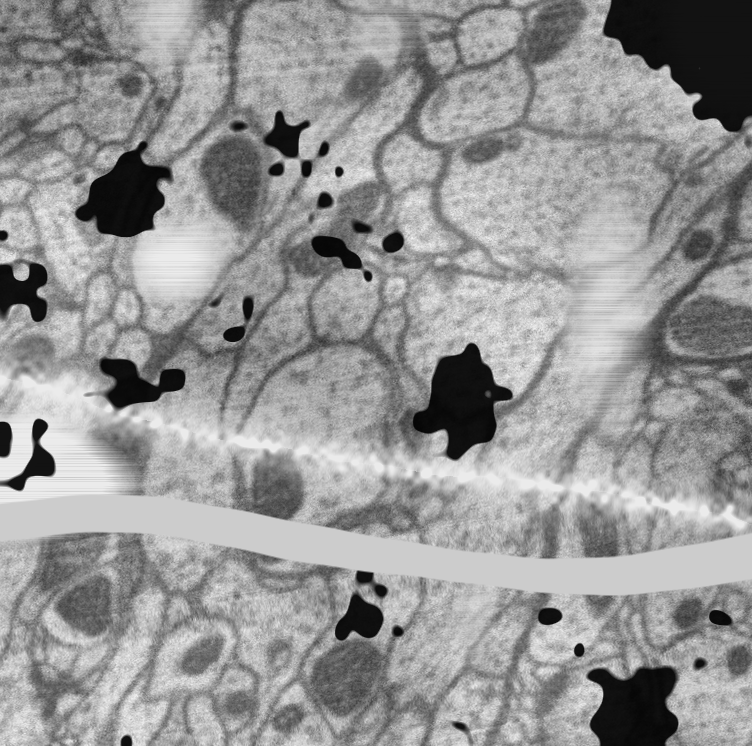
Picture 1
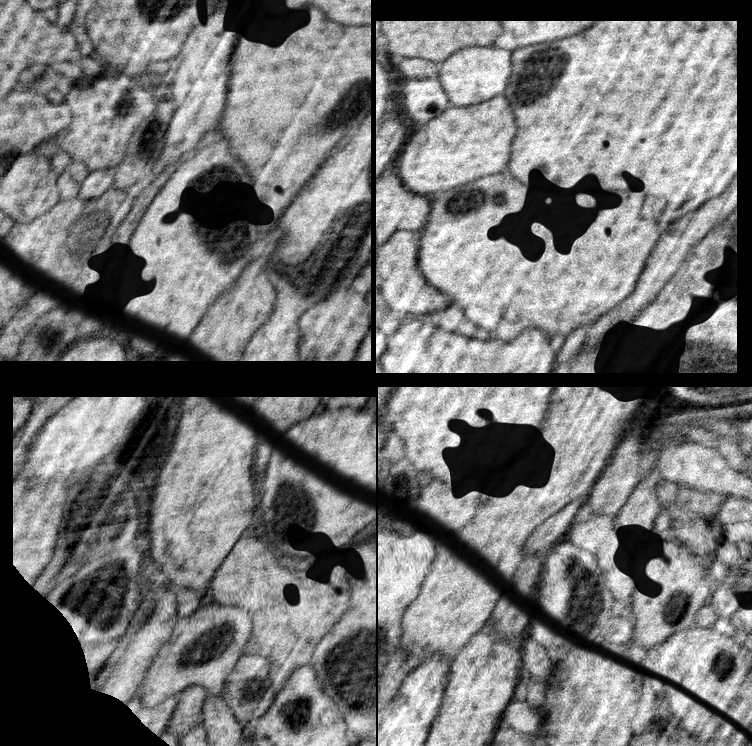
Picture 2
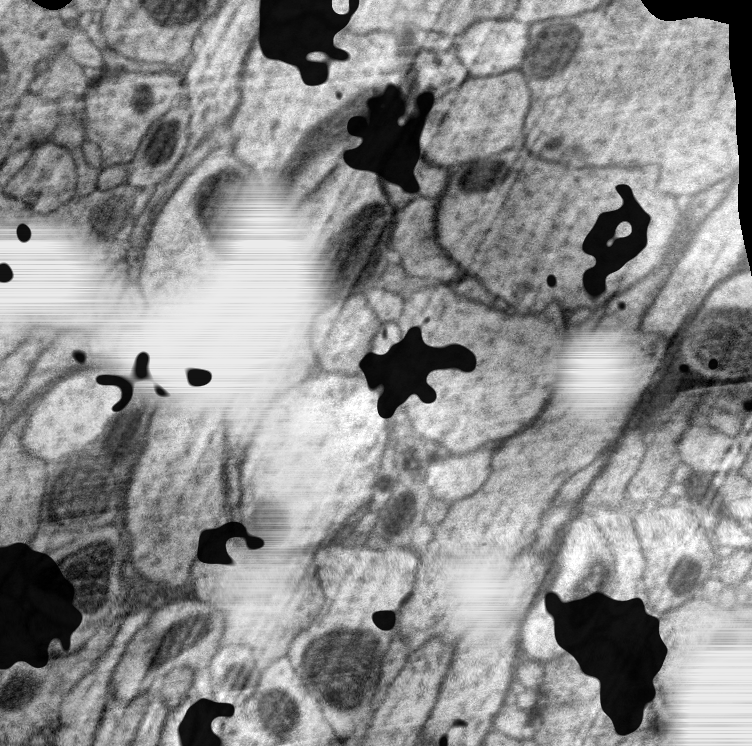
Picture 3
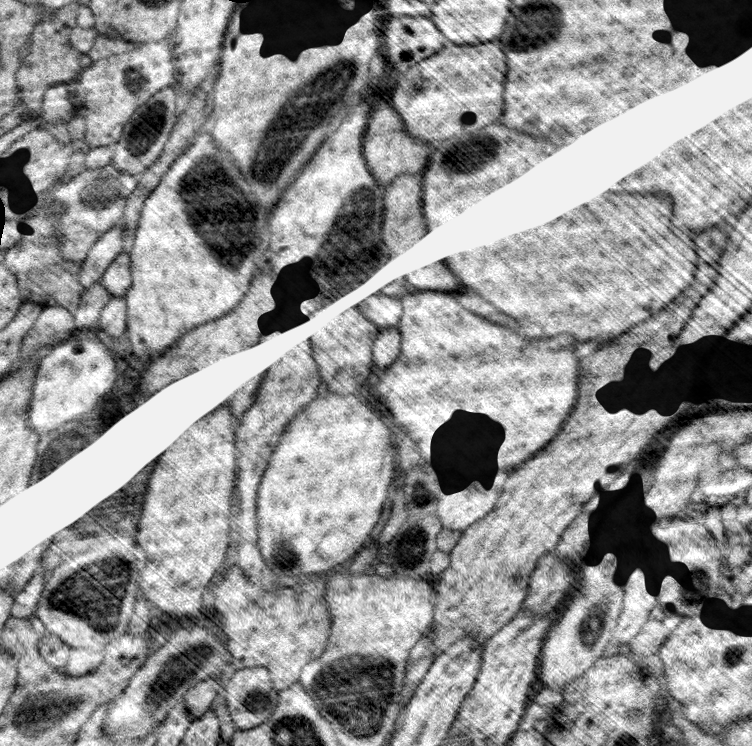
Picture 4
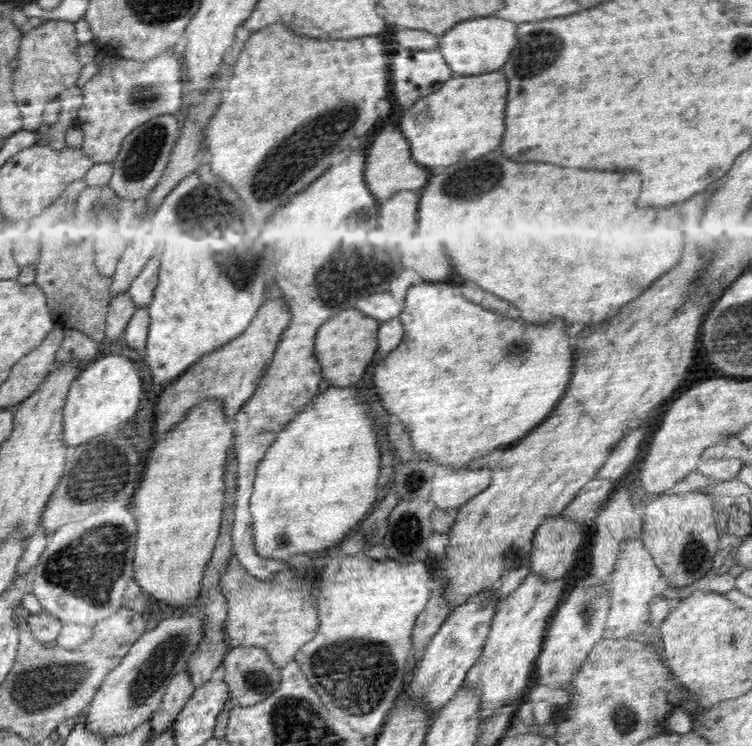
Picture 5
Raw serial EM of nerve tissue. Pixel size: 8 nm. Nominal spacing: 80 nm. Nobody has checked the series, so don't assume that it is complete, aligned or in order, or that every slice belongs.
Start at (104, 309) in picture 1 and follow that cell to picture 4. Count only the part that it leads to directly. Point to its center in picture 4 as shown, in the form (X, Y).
(110, 250)

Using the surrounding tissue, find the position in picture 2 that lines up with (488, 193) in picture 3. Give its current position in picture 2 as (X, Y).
(468, 222)

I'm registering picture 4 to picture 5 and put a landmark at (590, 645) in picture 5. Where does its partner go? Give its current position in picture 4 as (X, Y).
(591, 663)

